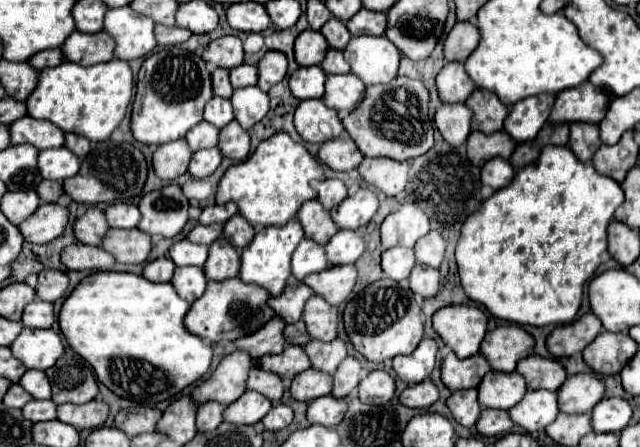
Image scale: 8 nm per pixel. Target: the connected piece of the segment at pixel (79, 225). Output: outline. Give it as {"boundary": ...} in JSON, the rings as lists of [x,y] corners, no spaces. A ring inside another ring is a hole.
{"boundary":[[[90,207],[82,217],[74,223],[74,237],[84,245],[100,245],[104,233],[110,227],[106,225],[106,217],[100,209]]]}

